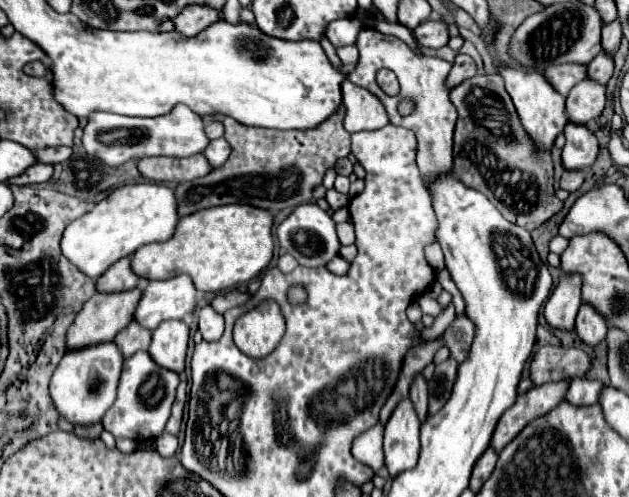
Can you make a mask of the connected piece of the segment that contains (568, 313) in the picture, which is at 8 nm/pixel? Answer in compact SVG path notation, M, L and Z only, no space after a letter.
M563 273L543 309L547 323L555 329L573 329L581 303L581 277Z

